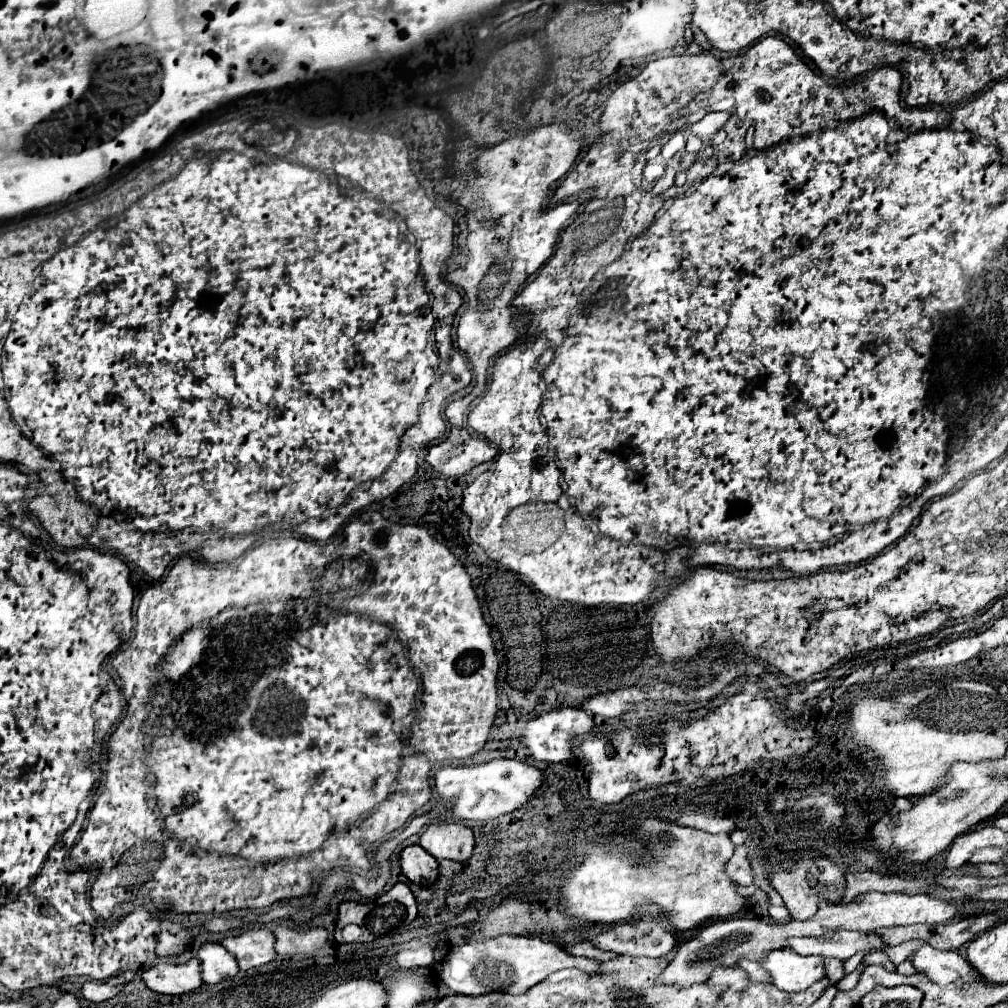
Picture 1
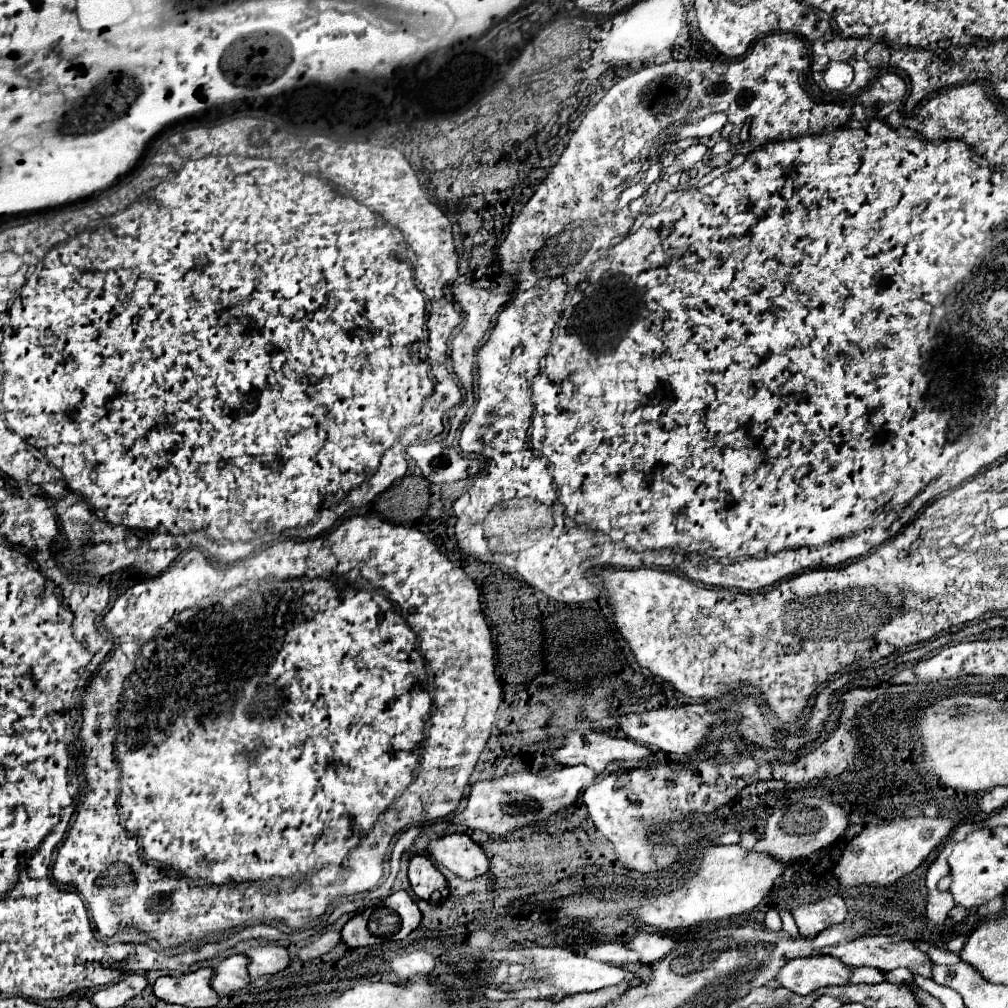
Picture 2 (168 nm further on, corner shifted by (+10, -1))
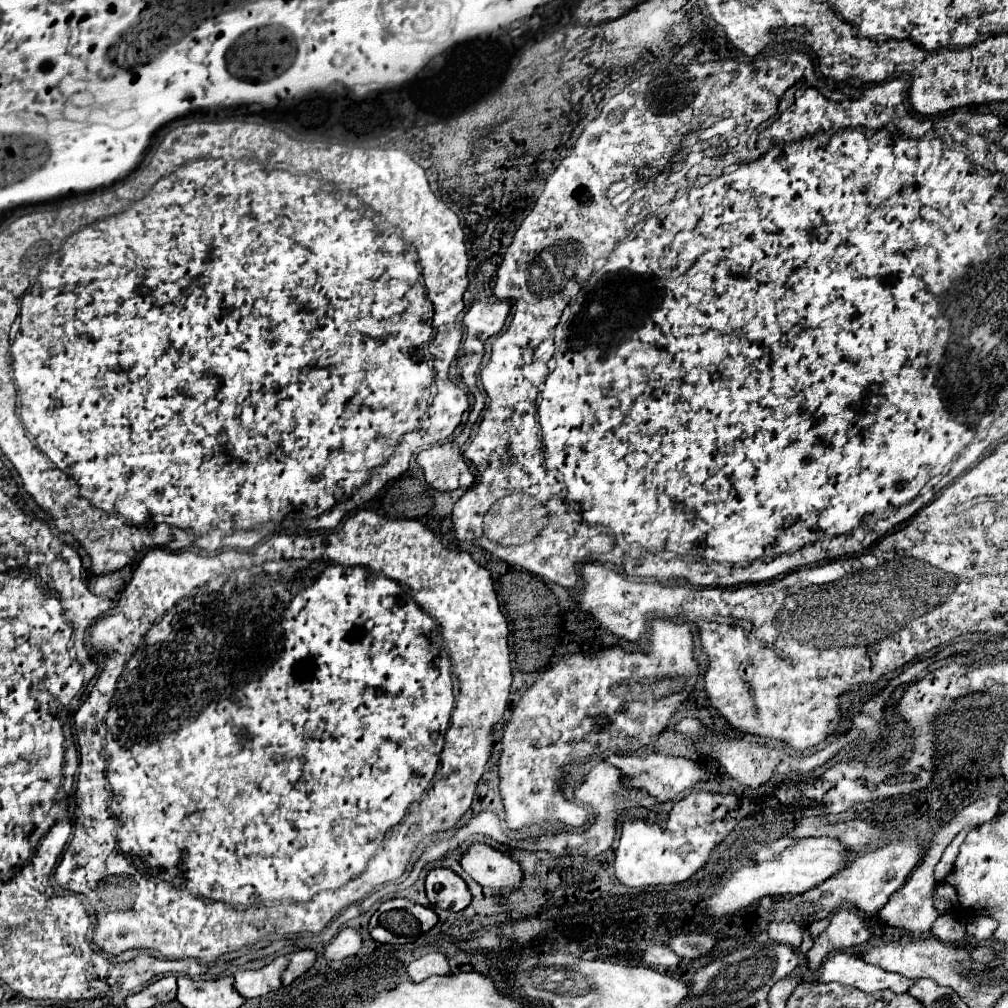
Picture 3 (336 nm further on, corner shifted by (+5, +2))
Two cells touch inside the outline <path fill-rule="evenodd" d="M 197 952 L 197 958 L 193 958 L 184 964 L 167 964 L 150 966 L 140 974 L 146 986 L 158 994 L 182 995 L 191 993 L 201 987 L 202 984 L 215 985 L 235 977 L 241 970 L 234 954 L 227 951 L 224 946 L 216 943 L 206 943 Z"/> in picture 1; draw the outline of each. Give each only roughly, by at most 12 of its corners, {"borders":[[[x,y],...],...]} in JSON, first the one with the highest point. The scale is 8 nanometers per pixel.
{"borders":[[[206,943],[197,952],[204,984],[215,985],[241,970],[224,946]],[[200,960],[150,966],[140,974],[158,994],[182,995],[204,984]]]}

